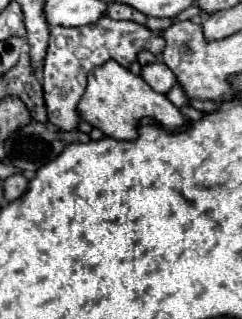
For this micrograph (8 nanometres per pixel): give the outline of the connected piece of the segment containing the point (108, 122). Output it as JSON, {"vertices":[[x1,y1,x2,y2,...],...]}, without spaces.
{"vertices":[[108,60,104,66,88,74,88,86,78,104,78,112,94,128,100,128,106,136,116,140,138,138,138,124,142,118,152,118,170,134,188,130,190,126,190,120,164,94,154,92,140,76,132,74,128,68,122,68,114,60]]}

